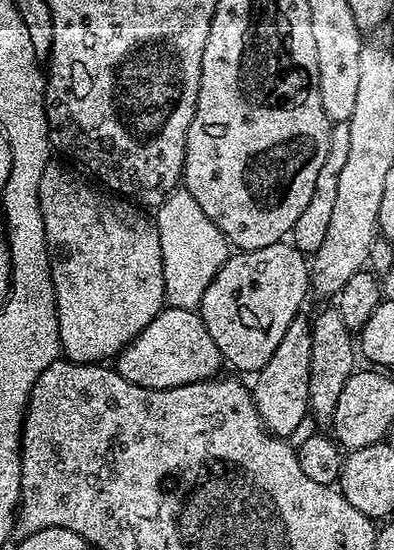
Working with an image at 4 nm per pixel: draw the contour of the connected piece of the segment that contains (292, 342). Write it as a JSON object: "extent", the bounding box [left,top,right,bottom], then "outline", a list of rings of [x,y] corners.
{"extent":[253,313,312,437],"outline":[[[299,313],[292,325],[284,329],[284,337],[280,340],[280,345],[276,345],[276,353],[272,353],[272,357],[268,357],[268,361],[253,376],[254,404],[264,425],[275,437],[290,437],[296,425],[307,417],[310,410],[308,369],[312,369],[311,326],[311,320]]]}

